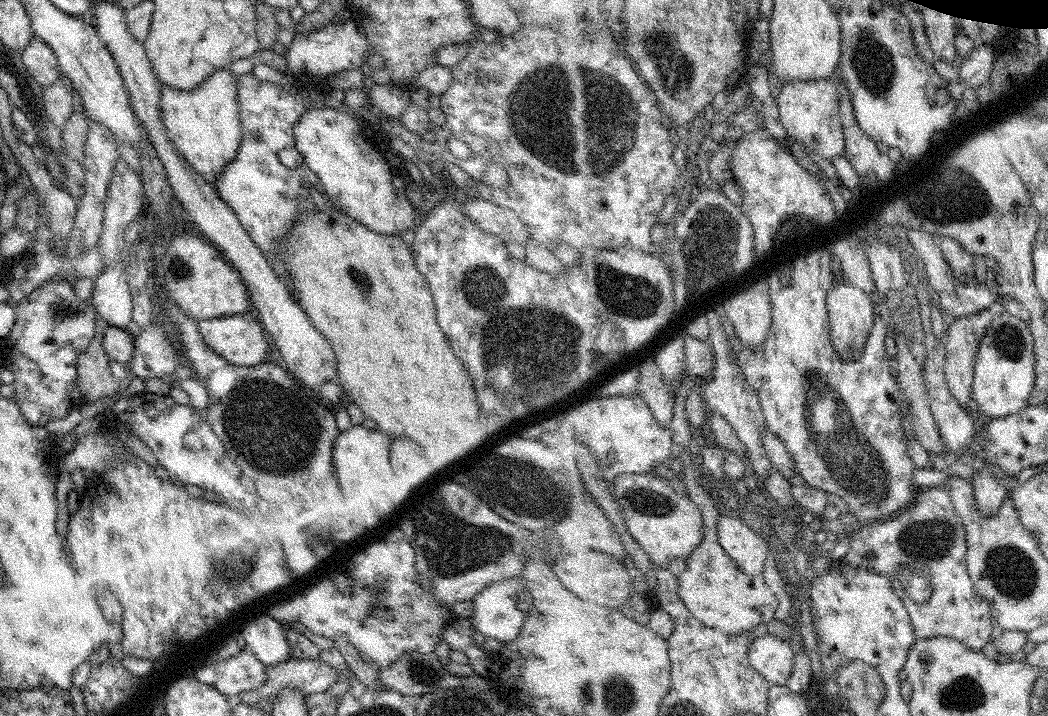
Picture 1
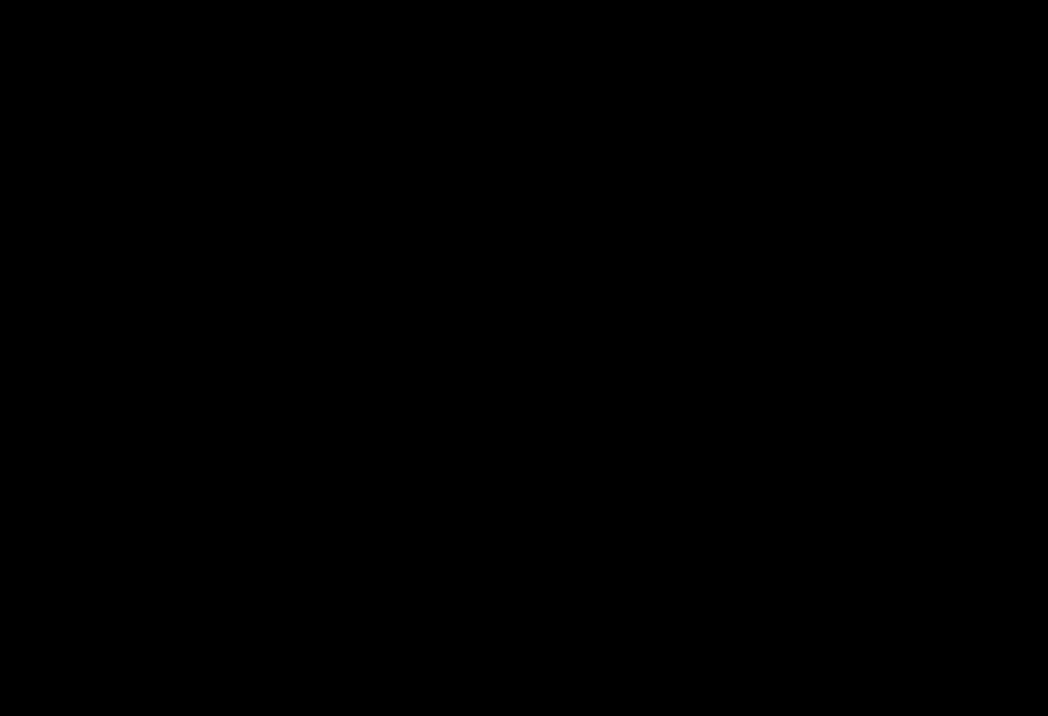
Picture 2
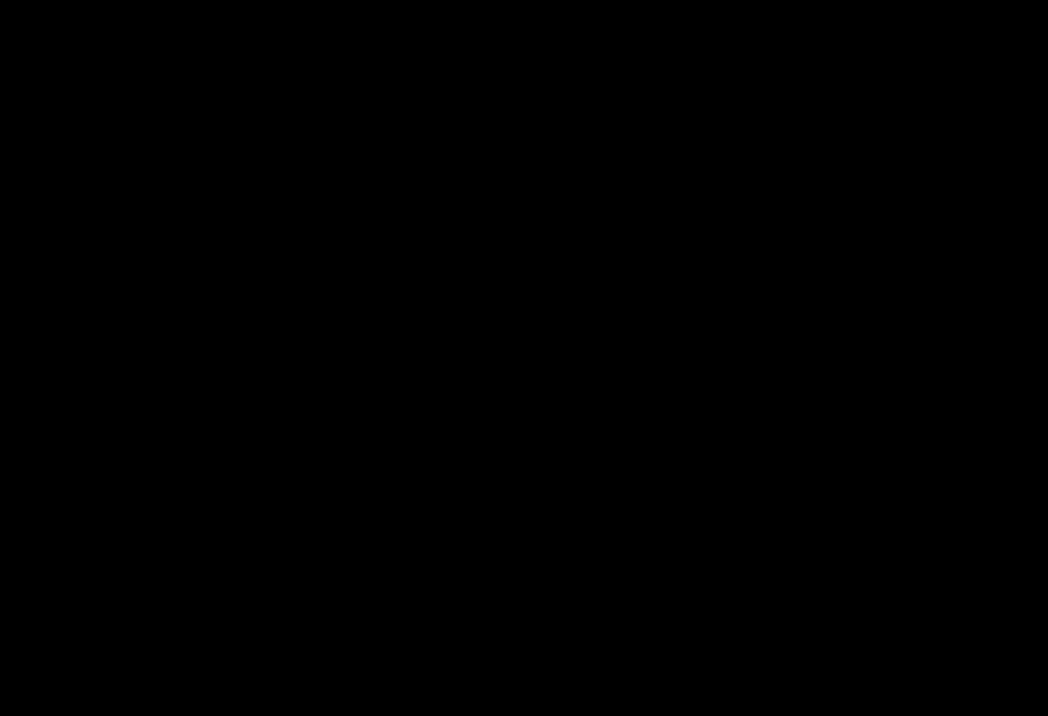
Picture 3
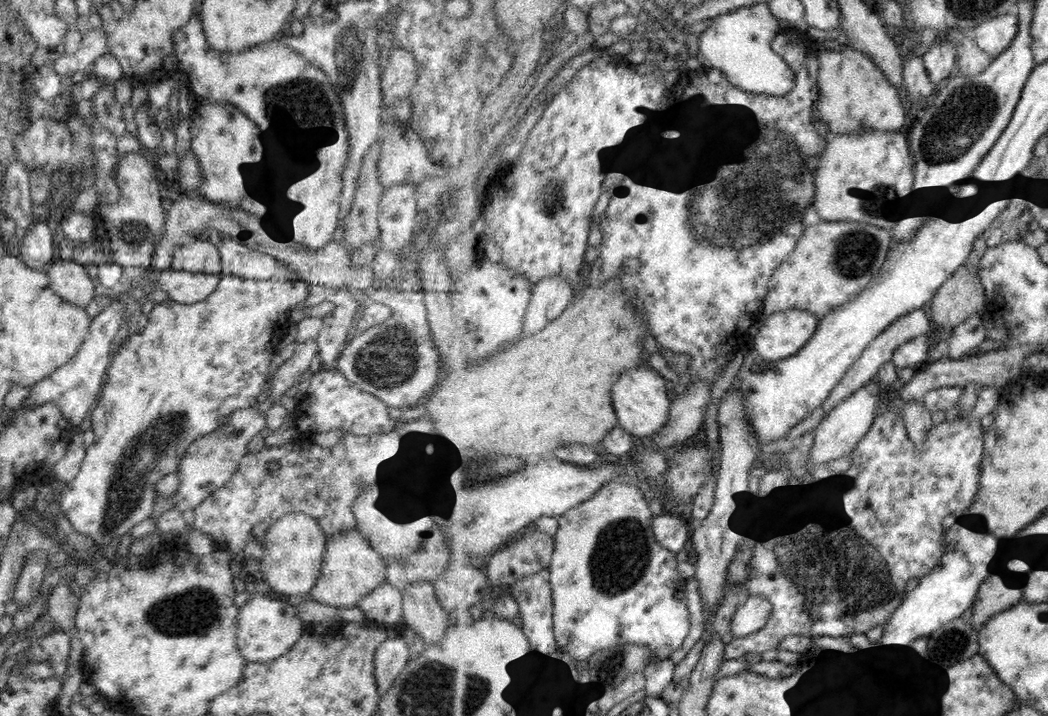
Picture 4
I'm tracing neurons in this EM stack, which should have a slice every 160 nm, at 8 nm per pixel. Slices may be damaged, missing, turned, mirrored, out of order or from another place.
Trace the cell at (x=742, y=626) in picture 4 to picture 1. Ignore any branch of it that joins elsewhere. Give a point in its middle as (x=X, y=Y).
(x=264, y=637)

